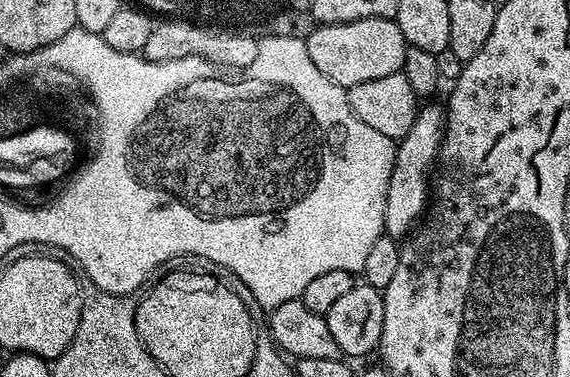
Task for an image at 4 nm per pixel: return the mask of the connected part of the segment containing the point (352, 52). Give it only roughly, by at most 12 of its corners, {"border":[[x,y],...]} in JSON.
{"border":[[394,19],[324,23],[305,42],[344,89],[403,70]]}

